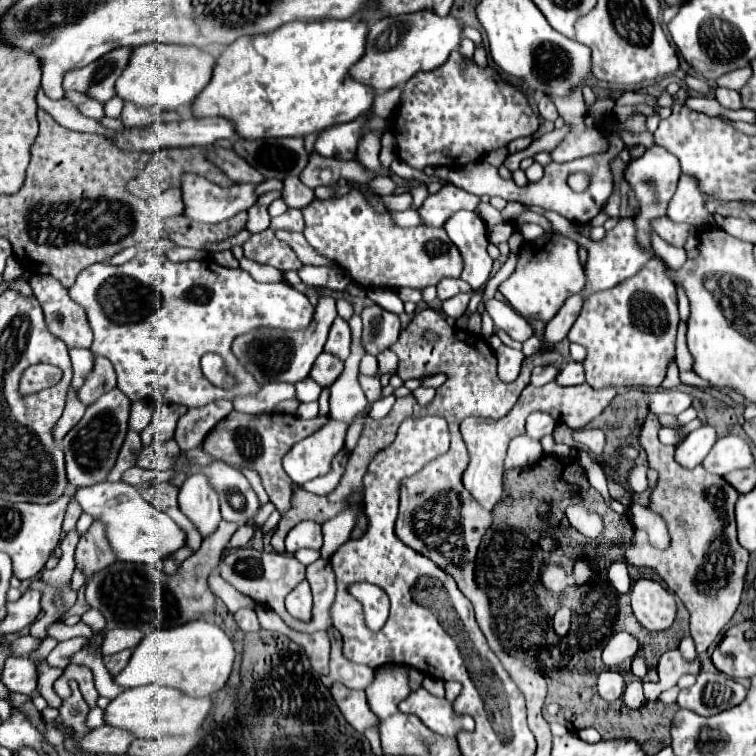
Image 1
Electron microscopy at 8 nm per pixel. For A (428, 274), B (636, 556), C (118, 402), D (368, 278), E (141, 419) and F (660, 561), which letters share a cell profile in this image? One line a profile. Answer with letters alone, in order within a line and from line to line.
A D
B F
C
E

